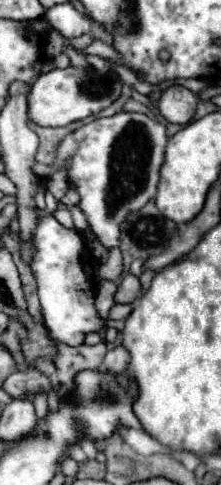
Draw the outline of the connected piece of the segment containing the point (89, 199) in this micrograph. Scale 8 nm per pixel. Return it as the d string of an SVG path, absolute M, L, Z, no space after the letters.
M118 112L110 118L98 118L96 122L84 124L60 142L56 150L56 168L64 166L66 160L72 162L68 180L78 188L78 206L104 248L110 250L120 246L120 224L128 212L140 210L156 196L166 140L164 124L148 118L146 114Z

